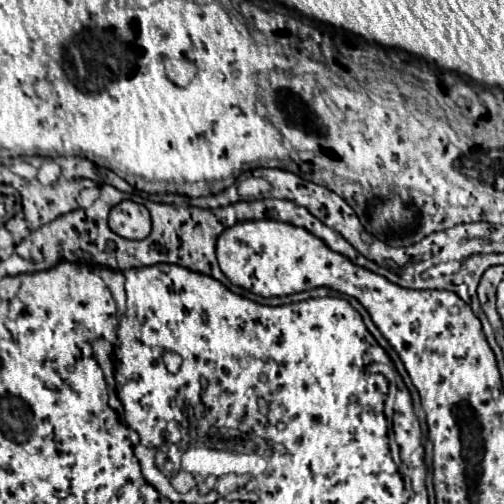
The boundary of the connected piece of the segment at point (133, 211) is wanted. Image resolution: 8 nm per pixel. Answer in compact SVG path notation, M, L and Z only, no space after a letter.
M123 200L111 208L109 228L127 240L143 240L151 232L149 210L133 200Z

